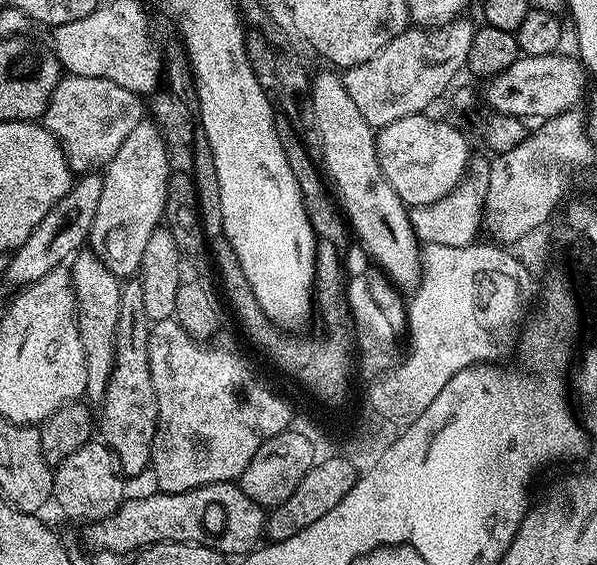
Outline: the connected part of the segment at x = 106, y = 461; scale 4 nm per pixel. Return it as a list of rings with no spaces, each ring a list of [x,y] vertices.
[[[103,441],[87,442],[78,452],[70,452],[66,460],[55,466],[52,475],[52,498],[68,518],[79,524],[101,522],[118,509],[126,497],[125,479],[122,477],[120,462]]]

